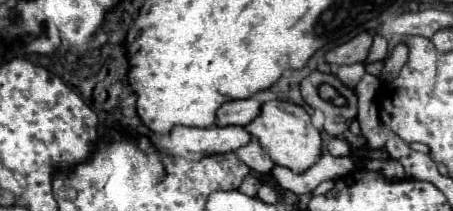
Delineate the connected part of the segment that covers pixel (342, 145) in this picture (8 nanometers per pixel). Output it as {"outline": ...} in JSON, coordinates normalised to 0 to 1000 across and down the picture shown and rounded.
{"outline":[[[733,659],[720,706],[737,744],[777,744],[777,687],[764,659]]]}

